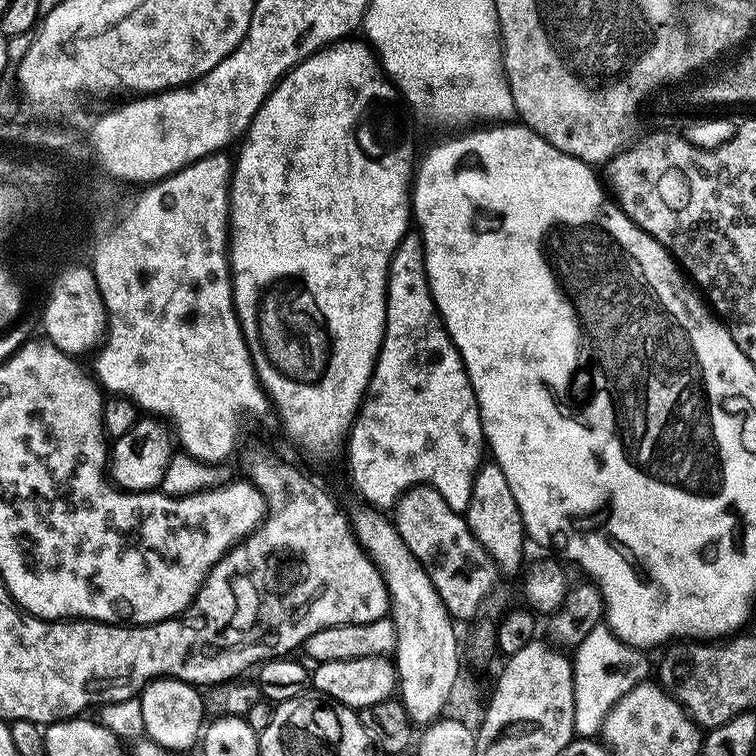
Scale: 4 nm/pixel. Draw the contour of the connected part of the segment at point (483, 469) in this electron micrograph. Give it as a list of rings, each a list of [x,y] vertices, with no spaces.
[[[494,462],[481,463],[474,478],[474,490],[470,494],[470,506],[466,513],[466,519],[474,538],[490,554],[497,569],[516,568],[523,565],[524,544],[526,545],[526,533],[522,514],[518,514],[518,502],[514,502],[514,493],[506,482],[506,474]]]

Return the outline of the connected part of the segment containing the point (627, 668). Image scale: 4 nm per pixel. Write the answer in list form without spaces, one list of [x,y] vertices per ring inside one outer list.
[[[601,622],[582,638],[582,642],[575,645],[574,655],[571,657],[572,669],[574,670],[574,730],[580,738],[592,738],[599,733],[600,727],[604,725],[606,714],[614,705],[621,700],[634,686],[645,683],[648,676],[648,660],[643,651],[638,648],[631,648],[626,642],[622,642],[612,633],[607,623]]]

